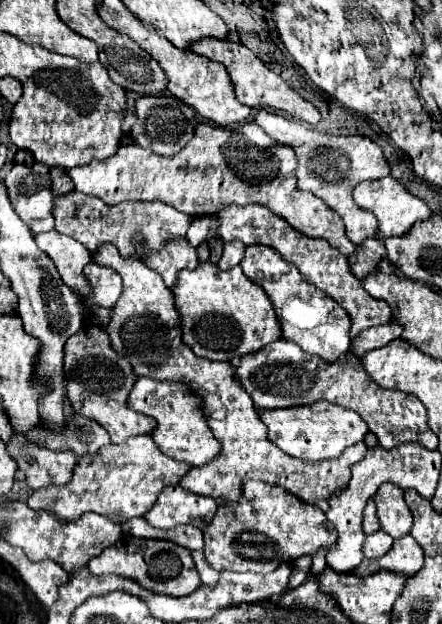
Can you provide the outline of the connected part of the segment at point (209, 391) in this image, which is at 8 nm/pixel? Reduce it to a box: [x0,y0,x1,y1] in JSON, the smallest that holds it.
[93,245,367,511]

